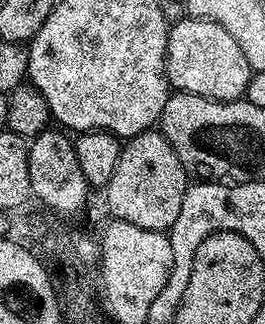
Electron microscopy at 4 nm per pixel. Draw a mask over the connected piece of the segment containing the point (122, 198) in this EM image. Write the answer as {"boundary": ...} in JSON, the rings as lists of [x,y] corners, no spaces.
{"boundary":[[[149,129],[141,135],[131,136],[120,148],[114,177],[110,177],[106,188],[109,216],[130,221],[130,225],[138,225],[138,229],[167,233],[172,230],[174,221],[178,221],[182,197],[189,186],[190,176],[166,137],[159,130]]]}

